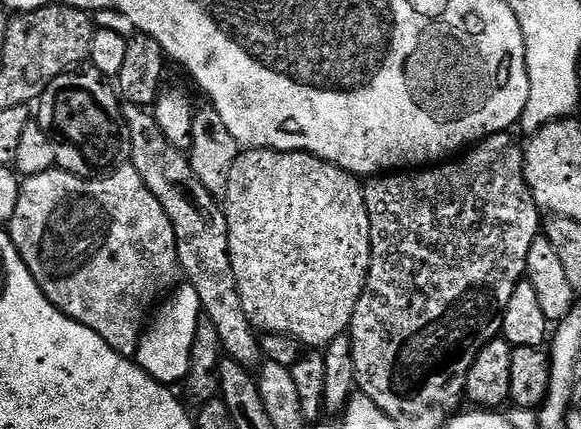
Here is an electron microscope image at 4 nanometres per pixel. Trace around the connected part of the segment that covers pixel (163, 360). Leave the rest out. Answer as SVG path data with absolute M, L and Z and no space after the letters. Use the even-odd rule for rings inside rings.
M186 281L182 282L156 308L155 314L148 320L147 326L142 330L135 362L155 381L166 385L180 384L189 374L191 345L195 341L197 322L202 318L203 312L198 294L195 293L191 284Z

